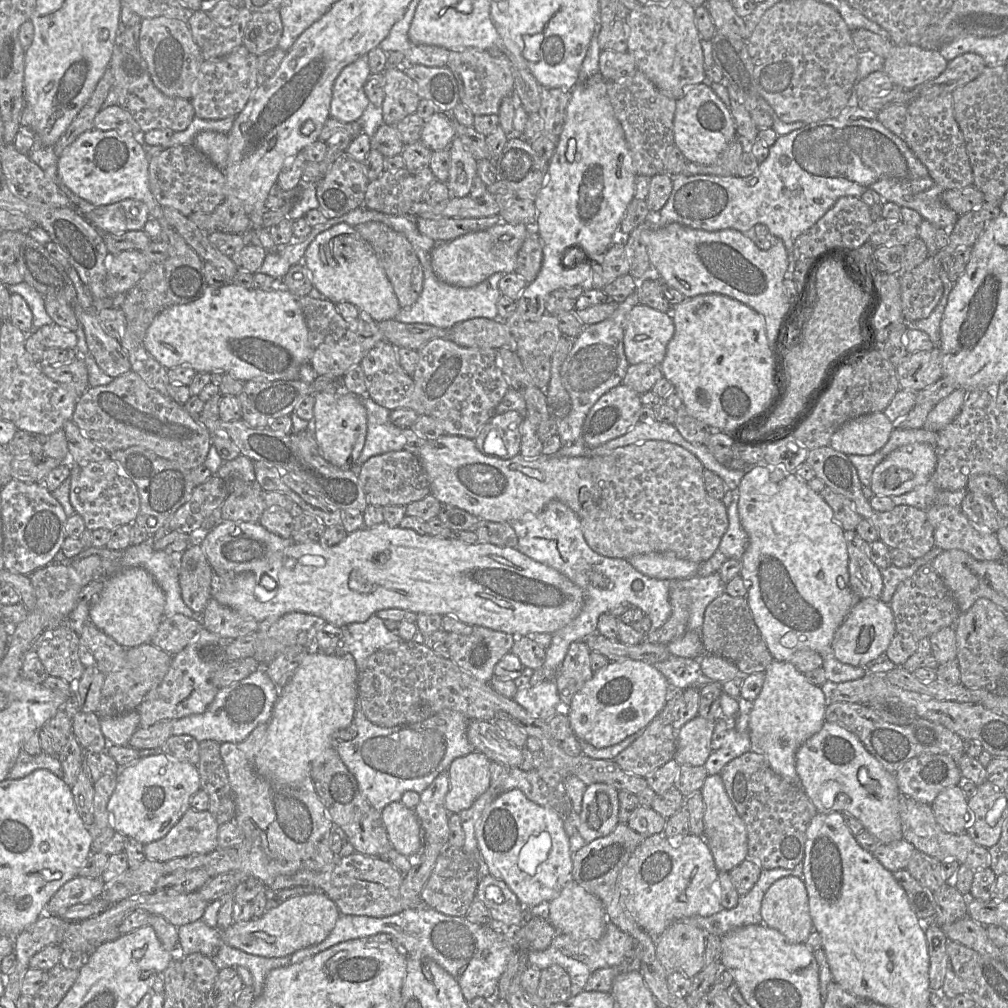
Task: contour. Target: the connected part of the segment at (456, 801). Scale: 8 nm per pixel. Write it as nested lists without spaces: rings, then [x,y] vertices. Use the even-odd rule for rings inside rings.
[[[474,751],[456,758],[448,768],[449,791],[445,797],[445,808],[452,813],[460,813],[472,804],[489,788],[491,761],[481,752]]]

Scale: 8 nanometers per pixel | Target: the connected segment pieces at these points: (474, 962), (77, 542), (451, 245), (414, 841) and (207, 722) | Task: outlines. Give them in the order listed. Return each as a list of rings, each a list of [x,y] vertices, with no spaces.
[[[423,906],[382,918],[341,914],[325,940],[295,952],[291,961],[317,950],[323,952],[342,942],[367,939],[379,933],[394,936],[408,957],[434,960],[458,982],[468,1003],[476,997],[493,999],[497,996],[498,982],[513,952],[513,932],[497,932],[489,925],[472,922],[467,916],[448,916]]]
[[[167,527],[160,528],[154,535],[150,537],[143,543],[139,545],[130,545],[125,550],[111,550],[107,547],[97,548],[90,547],[84,548],[81,540],[79,538],[73,538],[67,536],[62,544],[62,552],[64,556],[69,559],[78,555],[78,557],[86,558],[91,555],[98,555],[102,559],[119,559],[120,569],[139,567],[145,569],[158,584],[158,586],[163,590],[165,595],[165,606],[164,606],[164,616],[165,618],[171,617],[175,614],[183,614],[189,618],[199,620],[202,622],[203,614],[194,613],[184,602],[182,598],[182,592],[179,583],[179,568],[180,568],[180,558],[182,553],[171,553],[168,554],[163,551],[156,551],[153,548],[153,544],[156,540],[163,538],[167,534]]]
[[[498,223],[484,231],[437,242],[431,252],[433,272],[440,281],[463,288],[474,287],[497,272],[514,272],[518,251],[528,232],[529,227],[524,224]]]
[[[398,801],[388,804],[381,814],[394,849],[407,857],[417,855],[423,843],[421,825],[414,810]]]
[[[259,667],[248,677],[219,689],[205,712],[172,720],[172,735],[190,735],[199,743],[207,740],[218,743],[244,741],[258,725],[269,722],[279,696],[280,689],[267,675],[266,668]]]

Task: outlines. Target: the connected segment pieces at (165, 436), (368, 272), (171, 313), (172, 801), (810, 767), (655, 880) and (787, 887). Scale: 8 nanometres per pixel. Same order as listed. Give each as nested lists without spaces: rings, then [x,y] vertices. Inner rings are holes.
[[[132,370],[107,385],[89,387],[79,397],[72,420],[108,453],[142,446],[192,470],[204,464],[212,445],[211,433],[187,412],[184,405],[150,387]]]
[[[346,223],[337,224],[319,234],[307,247],[303,264],[309,269],[314,287],[333,303],[349,302],[360,310],[360,318],[367,321],[395,319],[400,311],[397,296],[372,246],[364,240],[354,227]]]
[[[231,281],[221,287],[208,286],[202,297],[198,300],[188,304],[173,305],[160,312],[148,327],[143,340],[143,345],[147,352],[167,369],[191,367],[197,372],[226,372],[226,374],[230,374],[245,382],[253,379],[298,380],[300,367],[303,364],[310,363],[312,358],[312,347],[309,341],[308,328],[299,306],[298,298],[299,297],[295,296],[285,288],[273,289],[271,291],[246,289]]]
[[[166,754],[148,755],[138,761],[121,766],[116,788],[107,804],[107,811],[115,831],[131,837],[143,845],[163,838],[191,807],[192,796],[201,789],[200,776],[197,766],[174,760]]]
[[[825,721],[821,730],[807,739],[796,752],[796,772],[799,786],[806,793],[817,813],[846,813],[856,818],[866,831],[878,838],[883,844],[902,839],[900,820],[900,795],[895,775],[888,772],[878,760],[864,747],[859,738],[843,726]],[[839,796],[848,797],[849,802],[842,805]]]
[[[690,833],[679,840],[679,846],[673,847],[663,834],[646,837],[617,879],[622,904],[639,927],[654,939],[676,921],[693,916],[709,917],[724,909],[720,900],[719,871],[705,840]]]
[[[784,877],[767,891],[761,906],[762,924],[777,930],[792,944],[805,944],[814,931],[803,879]]]

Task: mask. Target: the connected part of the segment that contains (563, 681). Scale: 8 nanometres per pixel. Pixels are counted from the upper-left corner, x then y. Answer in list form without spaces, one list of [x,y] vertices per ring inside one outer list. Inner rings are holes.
[[[585,641],[573,642],[553,679],[564,707],[569,707],[574,695],[593,674],[591,650]]]

